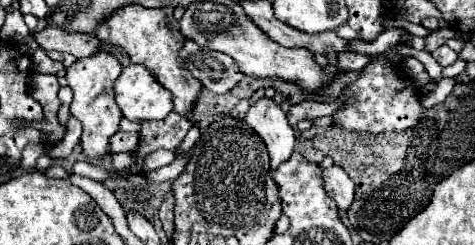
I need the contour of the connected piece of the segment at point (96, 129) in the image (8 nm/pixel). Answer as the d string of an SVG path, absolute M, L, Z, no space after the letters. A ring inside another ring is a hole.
M99 51L93 57L77 59L67 69L67 83L73 89L71 115L75 115L83 123L81 147L89 159L97 159L97 157L109 153L109 137L115 135L119 129L121 109L117 109L117 103L113 97L113 85L115 85L117 77L121 75L121 71L123 71L123 65L109 51Z

